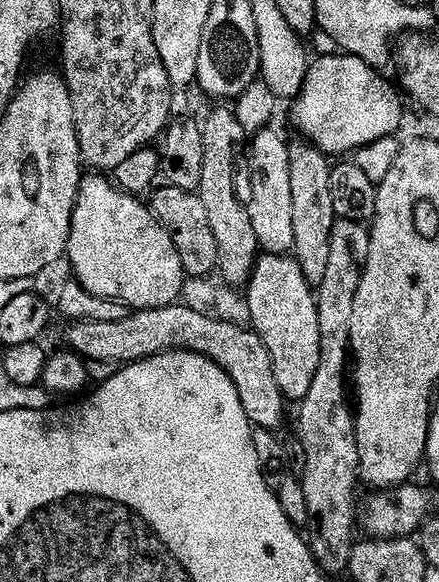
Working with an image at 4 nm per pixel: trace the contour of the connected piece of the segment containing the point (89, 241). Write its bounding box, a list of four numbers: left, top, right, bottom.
[68,176,188,311]

